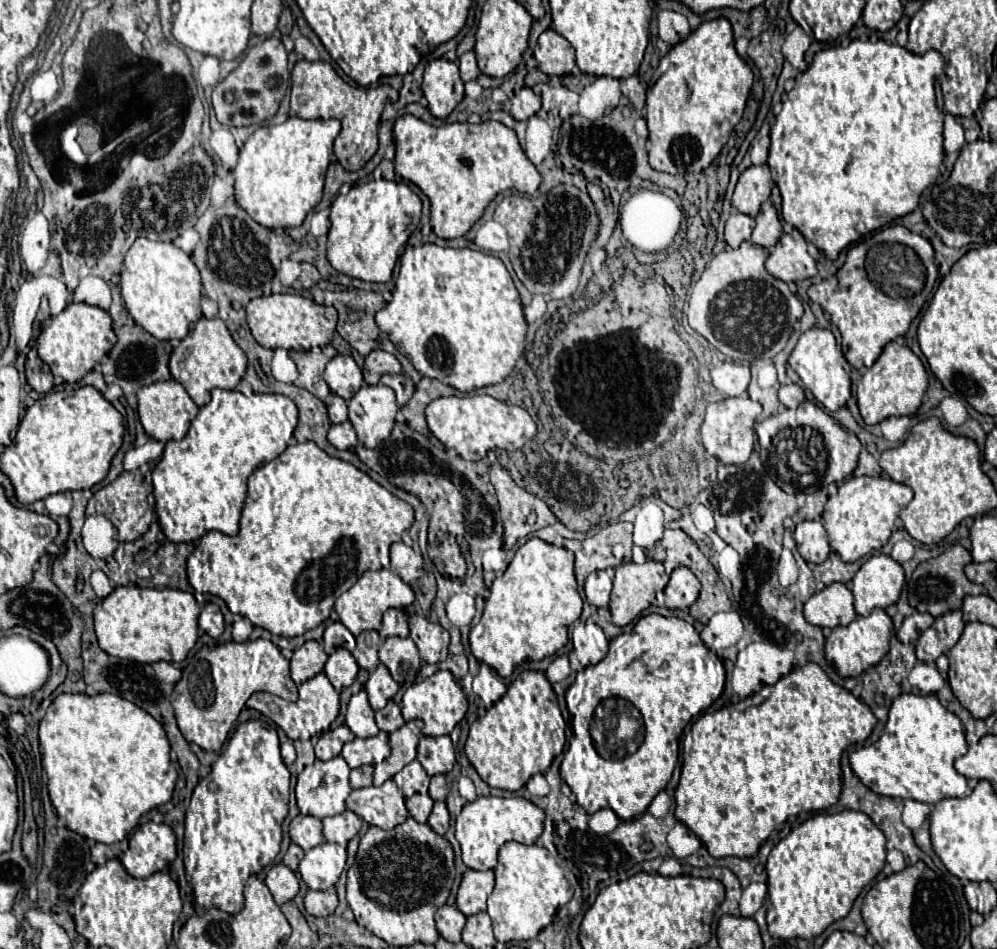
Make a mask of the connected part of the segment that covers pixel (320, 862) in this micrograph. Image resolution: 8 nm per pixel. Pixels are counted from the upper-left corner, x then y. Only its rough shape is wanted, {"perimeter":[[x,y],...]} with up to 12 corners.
{"perimeter":[[339,844],[305,852],[299,872],[309,890],[333,890],[345,870]]}

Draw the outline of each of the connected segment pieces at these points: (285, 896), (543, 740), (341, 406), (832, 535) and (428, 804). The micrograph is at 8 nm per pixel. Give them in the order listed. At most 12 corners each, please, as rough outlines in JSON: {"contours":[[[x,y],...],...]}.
{"contours":[[[285,864],[267,872],[277,906],[291,902],[299,892],[295,874]],[[525,670],[471,724],[483,782],[515,792],[565,746],[543,672]],[[333,394],[329,420],[333,424],[347,422],[347,404]],[[853,476],[823,526],[843,562],[881,550],[911,488]],[[415,794],[407,798],[409,816],[427,822],[431,808],[431,796]]]}

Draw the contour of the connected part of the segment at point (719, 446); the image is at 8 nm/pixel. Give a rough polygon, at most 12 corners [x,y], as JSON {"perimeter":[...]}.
{"perimeter":[[749,396],[709,404],[701,426],[707,452],[745,464],[761,404]]}

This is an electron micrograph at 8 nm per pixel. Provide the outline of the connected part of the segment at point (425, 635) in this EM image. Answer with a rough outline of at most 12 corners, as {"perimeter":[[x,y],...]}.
{"perimeter":[[411,614],[409,638],[427,664],[447,658],[449,632]]}

